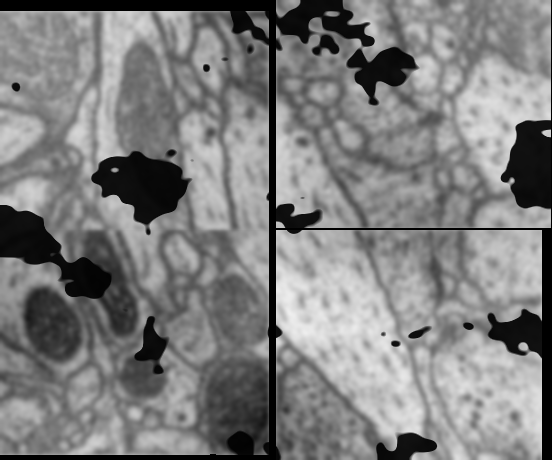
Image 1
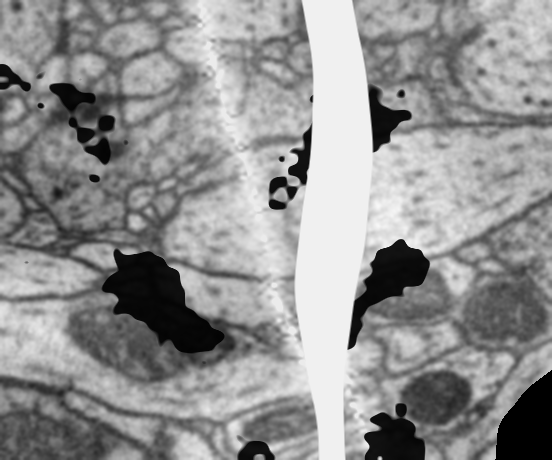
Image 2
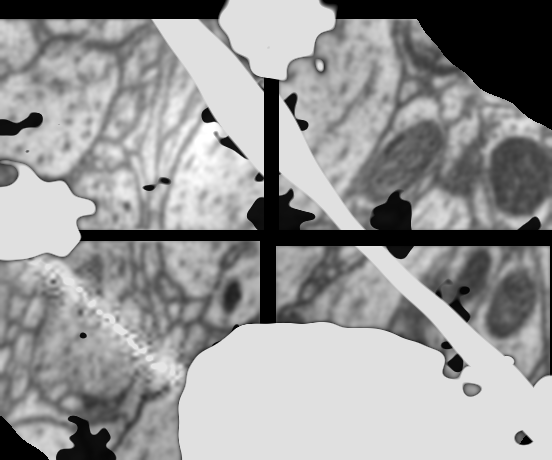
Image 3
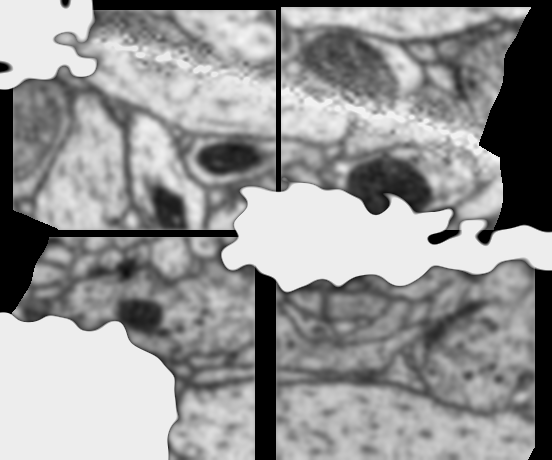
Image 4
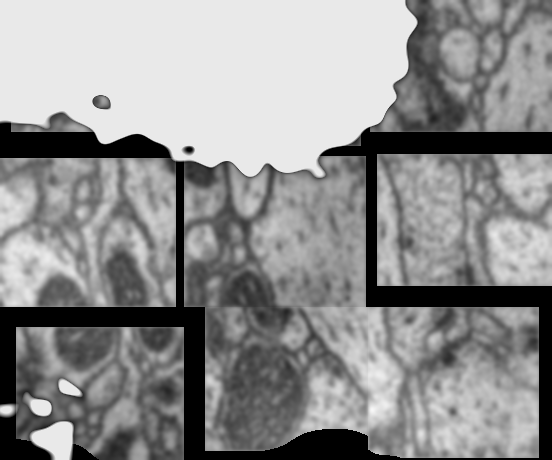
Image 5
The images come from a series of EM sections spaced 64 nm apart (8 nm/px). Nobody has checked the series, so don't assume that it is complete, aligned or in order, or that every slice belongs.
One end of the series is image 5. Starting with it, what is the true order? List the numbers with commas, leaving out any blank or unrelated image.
5, 1, 2, 4, 3

